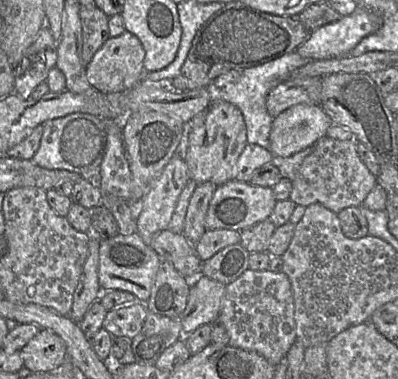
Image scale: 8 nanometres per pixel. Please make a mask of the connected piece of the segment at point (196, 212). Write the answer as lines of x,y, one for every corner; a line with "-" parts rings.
211,182
199,184
190,198
183,235
194,246
206,232
205,217
216,189
217,186

